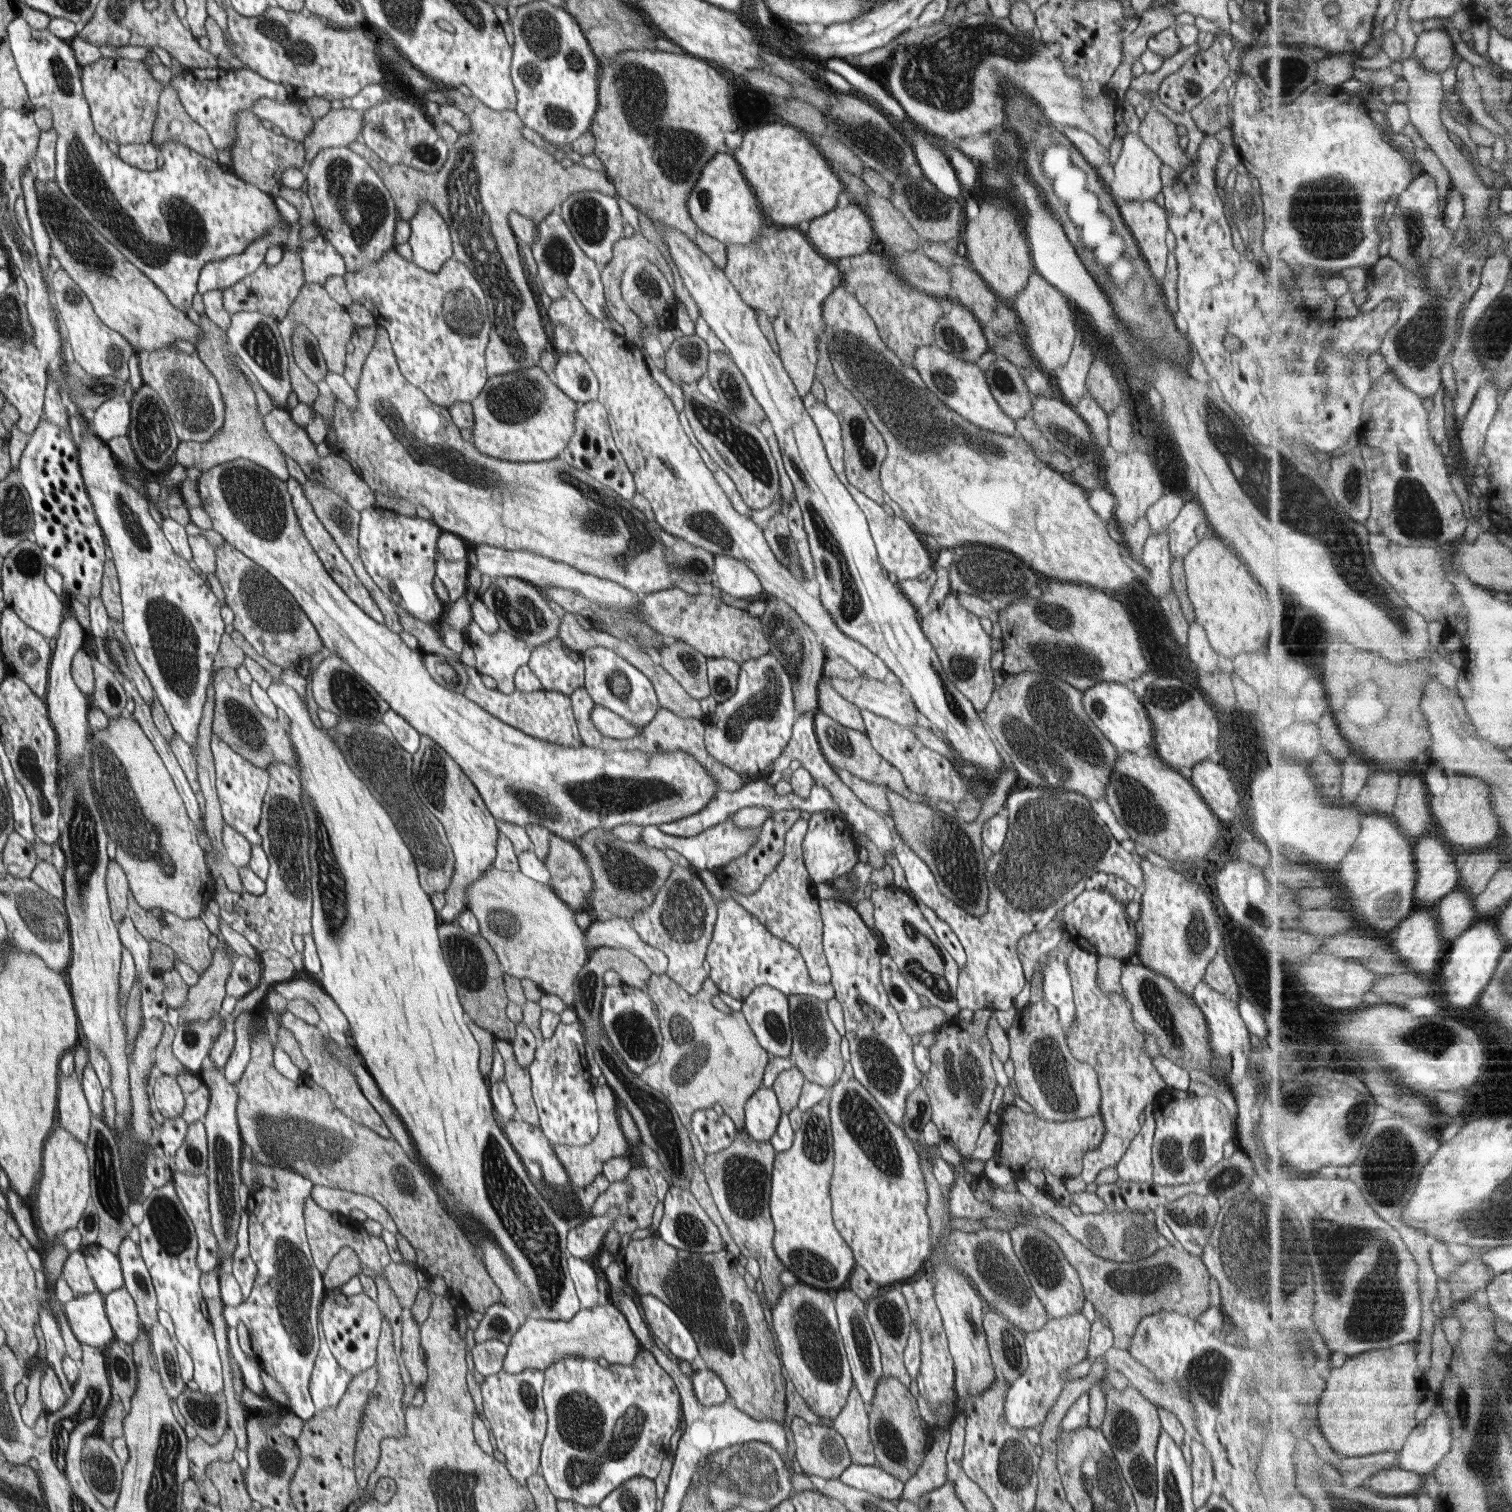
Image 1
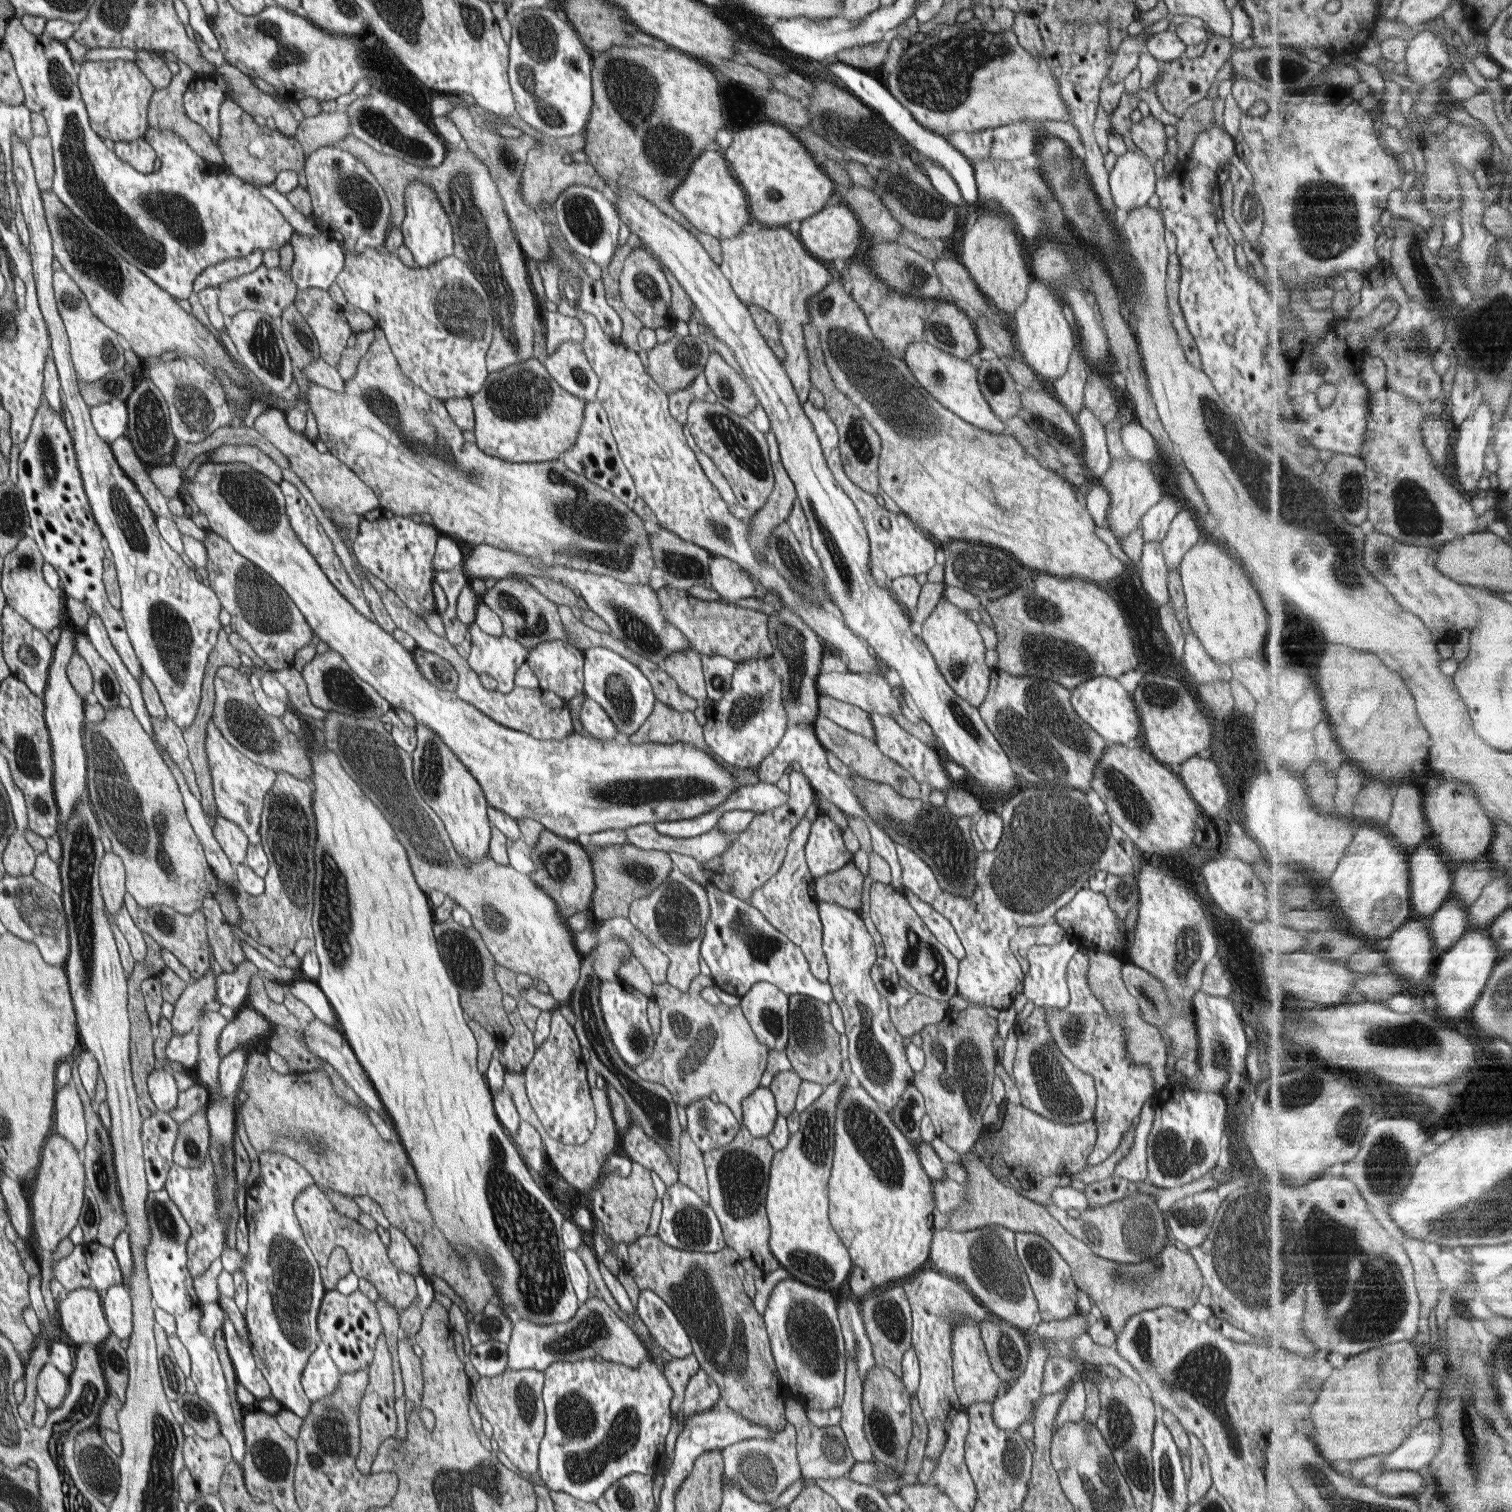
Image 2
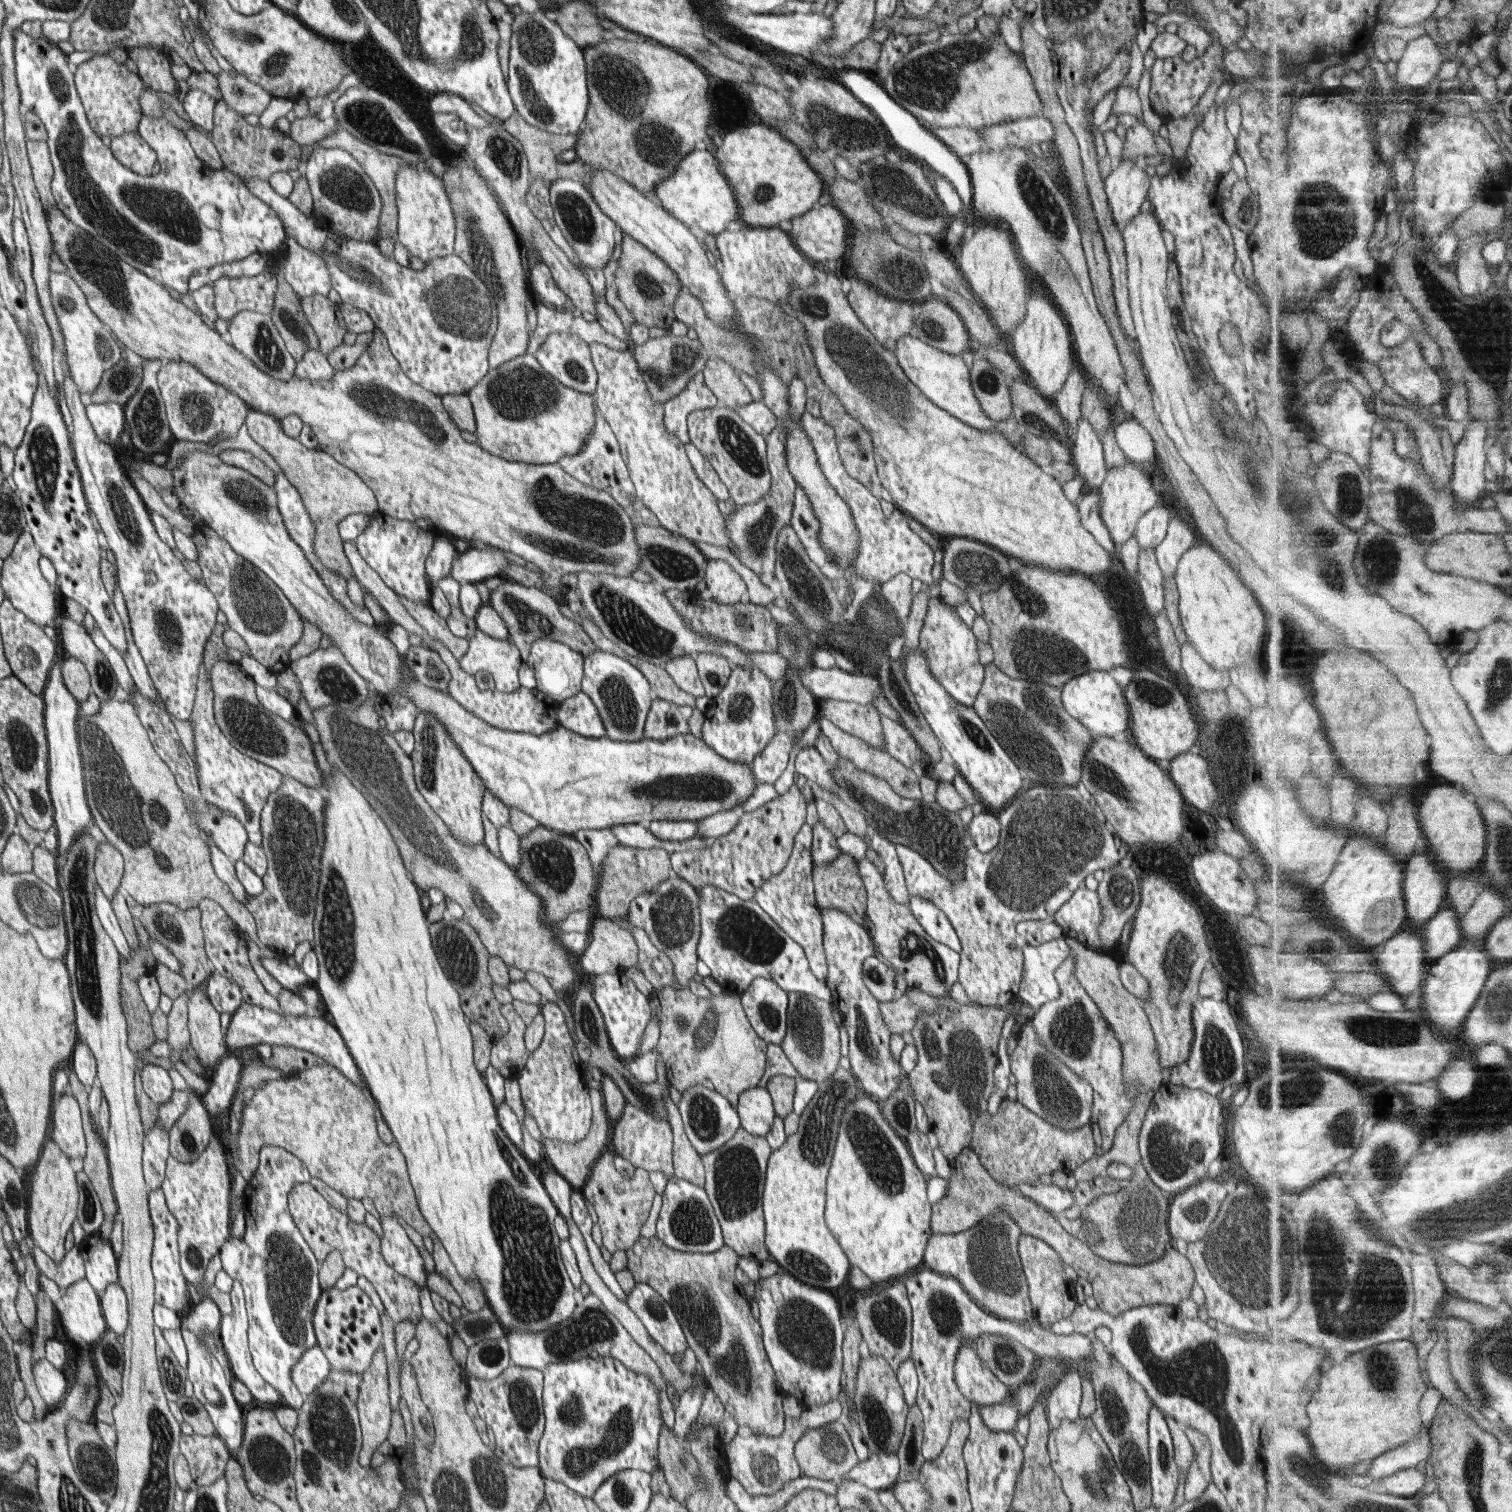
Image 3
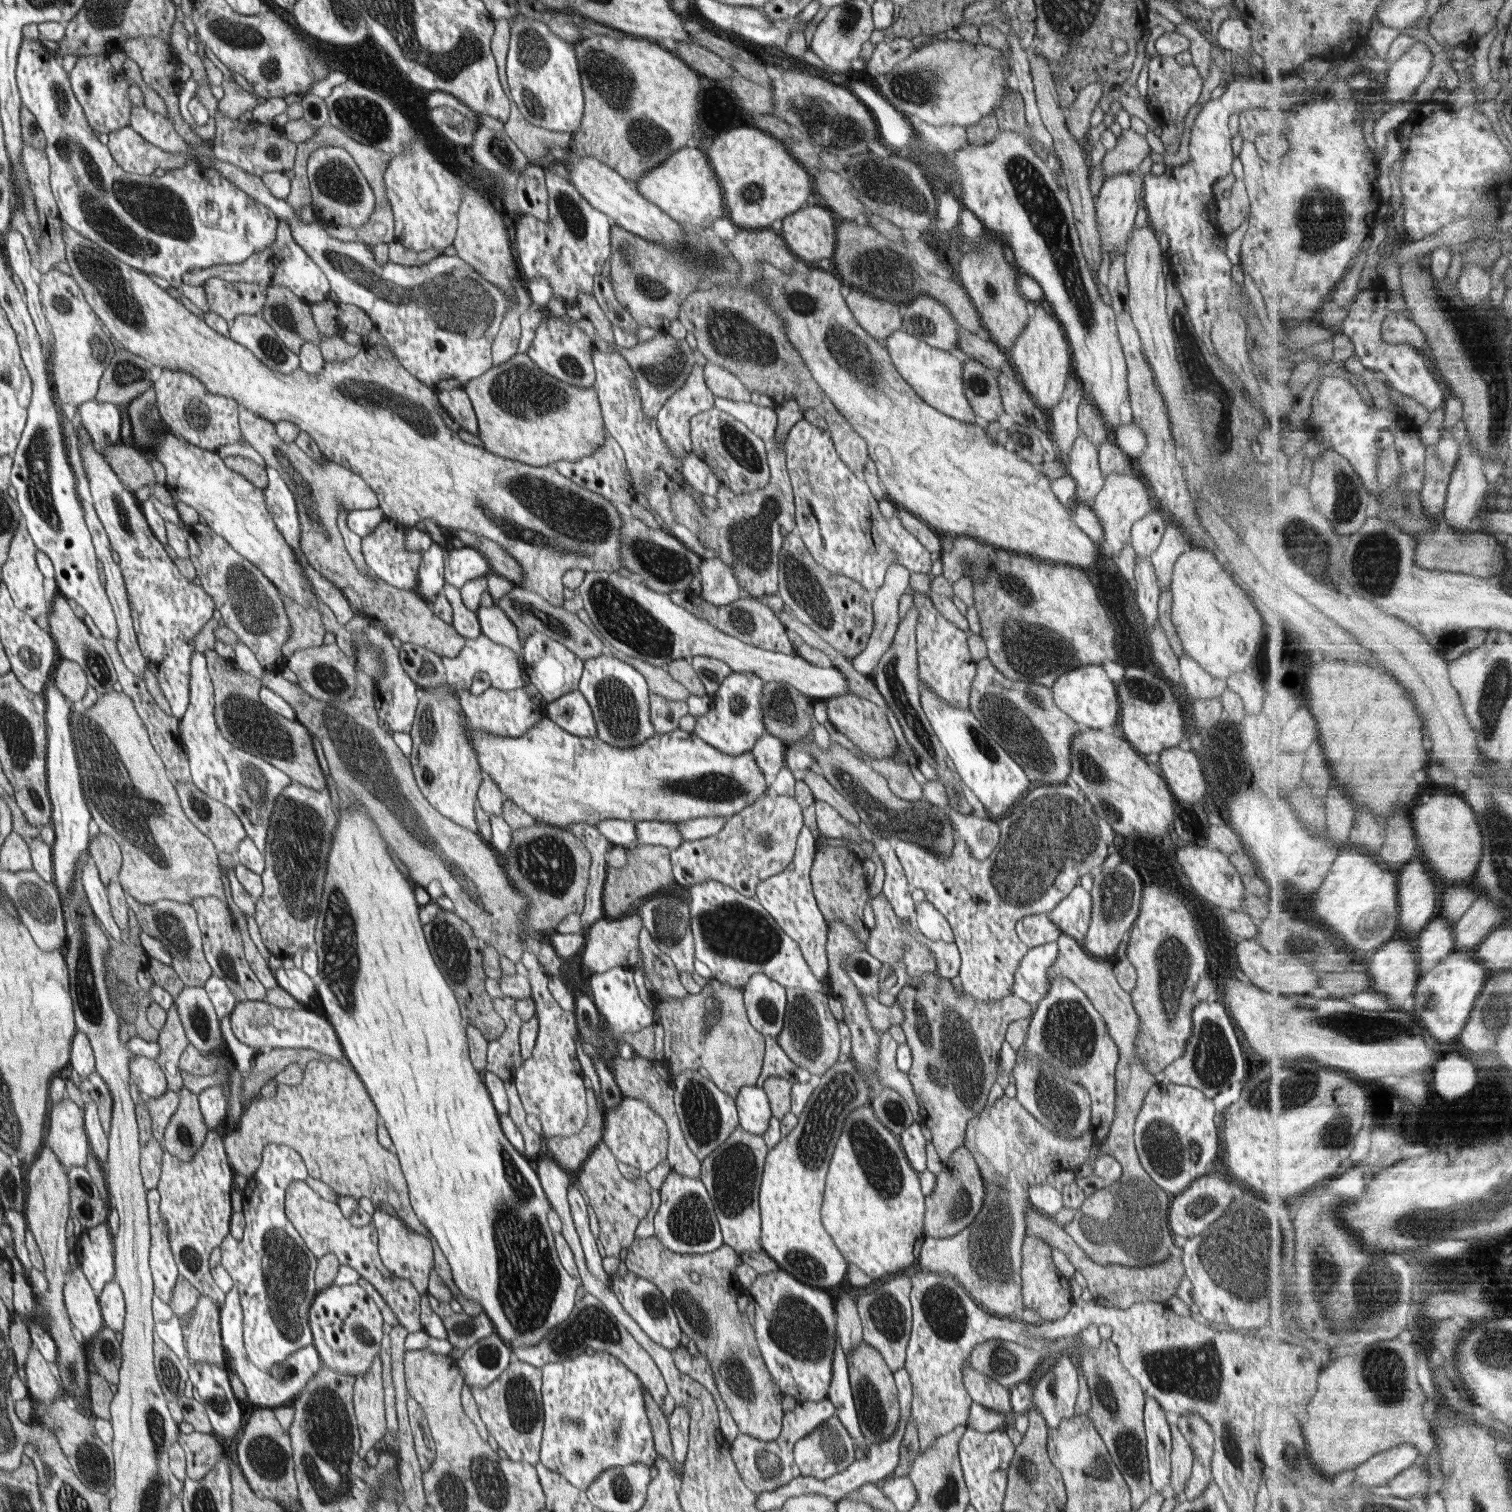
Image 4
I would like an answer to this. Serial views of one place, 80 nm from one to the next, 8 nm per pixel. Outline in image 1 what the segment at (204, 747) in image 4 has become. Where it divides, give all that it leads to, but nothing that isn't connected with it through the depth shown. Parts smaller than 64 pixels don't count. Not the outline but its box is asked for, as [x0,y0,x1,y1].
[211,733,271,846]

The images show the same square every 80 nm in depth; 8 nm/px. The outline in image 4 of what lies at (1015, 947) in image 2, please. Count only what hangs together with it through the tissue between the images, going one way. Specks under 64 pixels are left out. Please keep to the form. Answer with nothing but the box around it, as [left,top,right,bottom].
[1015,913,1063,948]

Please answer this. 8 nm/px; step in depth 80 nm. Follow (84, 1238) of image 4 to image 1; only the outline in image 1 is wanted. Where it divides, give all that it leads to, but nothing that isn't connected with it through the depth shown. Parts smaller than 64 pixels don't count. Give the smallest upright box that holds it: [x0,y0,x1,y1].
[82,1243,125,1296]

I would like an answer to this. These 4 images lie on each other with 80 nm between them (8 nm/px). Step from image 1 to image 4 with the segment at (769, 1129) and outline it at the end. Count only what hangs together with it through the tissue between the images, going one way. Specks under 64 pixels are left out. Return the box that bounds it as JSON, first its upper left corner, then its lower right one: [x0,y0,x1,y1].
[735,1086,773,1135]

